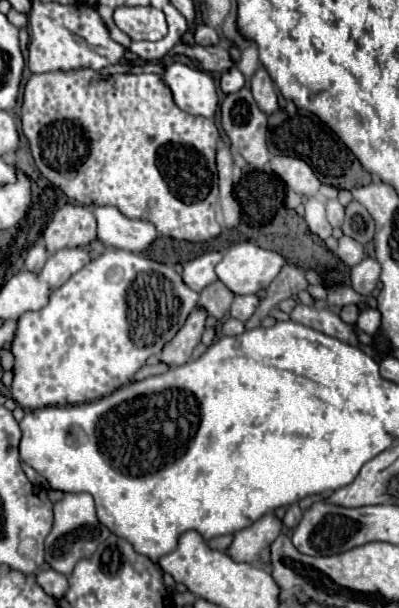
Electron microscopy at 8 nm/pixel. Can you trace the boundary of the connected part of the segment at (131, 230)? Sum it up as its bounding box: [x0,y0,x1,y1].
[93,207,157,253]

